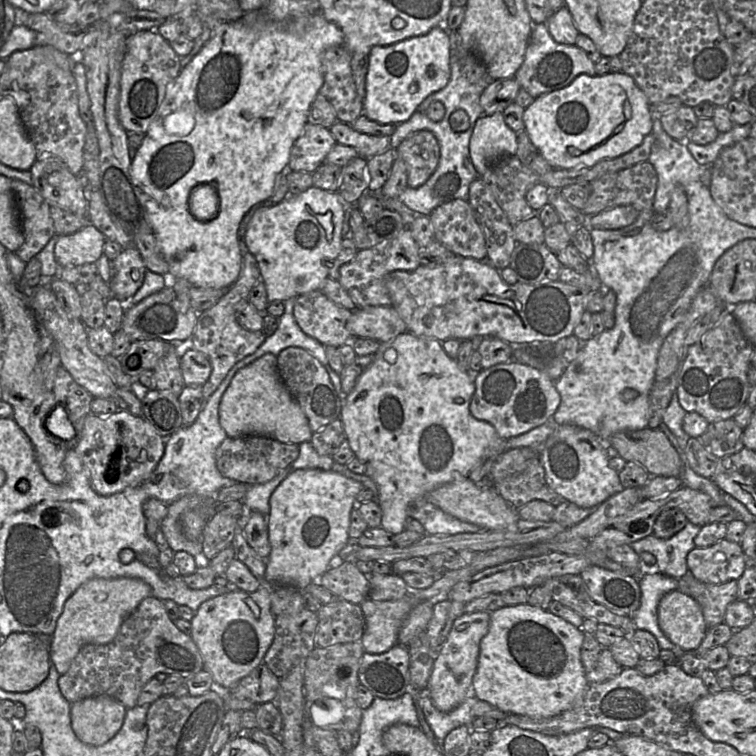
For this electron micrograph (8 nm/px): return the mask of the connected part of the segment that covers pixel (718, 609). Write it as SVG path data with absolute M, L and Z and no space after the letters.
M689 571L678 579L678 590L693 598L700 605L707 628L724 622L726 608L737 600L737 581L723 584L706 584Z

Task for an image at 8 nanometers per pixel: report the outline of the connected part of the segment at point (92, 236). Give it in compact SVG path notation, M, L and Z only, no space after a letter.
M88 224L73 234L58 237L55 260L62 267L95 263L104 254L105 242L105 236L94 225Z

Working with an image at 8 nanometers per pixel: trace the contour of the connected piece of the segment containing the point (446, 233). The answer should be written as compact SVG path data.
M455 199L435 208L429 215L435 241L455 255L487 260L486 243L467 200Z

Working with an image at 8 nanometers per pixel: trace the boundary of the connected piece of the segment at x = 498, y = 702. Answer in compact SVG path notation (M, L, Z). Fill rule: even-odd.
M529 604L497 609L490 613L489 630L480 642L471 694L508 714L533 719L571 708L589 686L581 662L584 635L580 628Z

